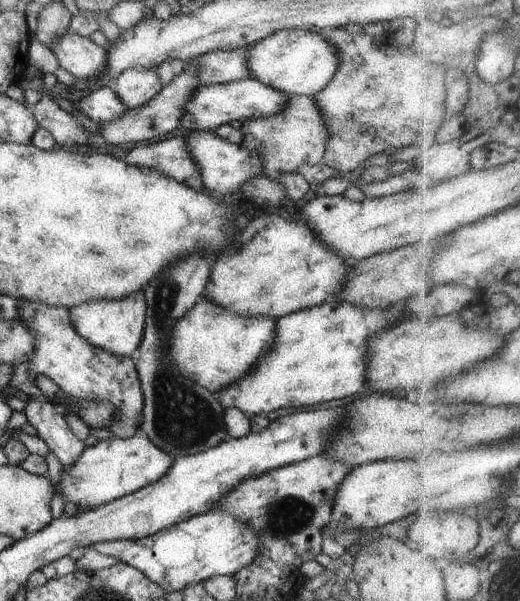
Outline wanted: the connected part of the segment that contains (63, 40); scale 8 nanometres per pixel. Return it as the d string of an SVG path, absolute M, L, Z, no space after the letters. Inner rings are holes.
M67 29L51 46L60 67L77 79L97 81L105 71L107 50L90 37Z

